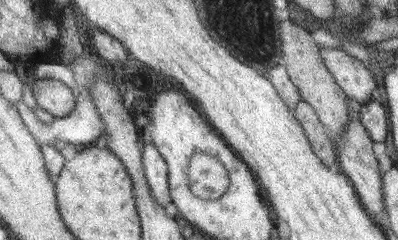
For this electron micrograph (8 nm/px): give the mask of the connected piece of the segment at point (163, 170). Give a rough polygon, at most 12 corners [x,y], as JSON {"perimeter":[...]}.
{"perimeter":[[156,144],[144,146],[146,178],[170,218],[180,218],[170,188],[170,164]]}

